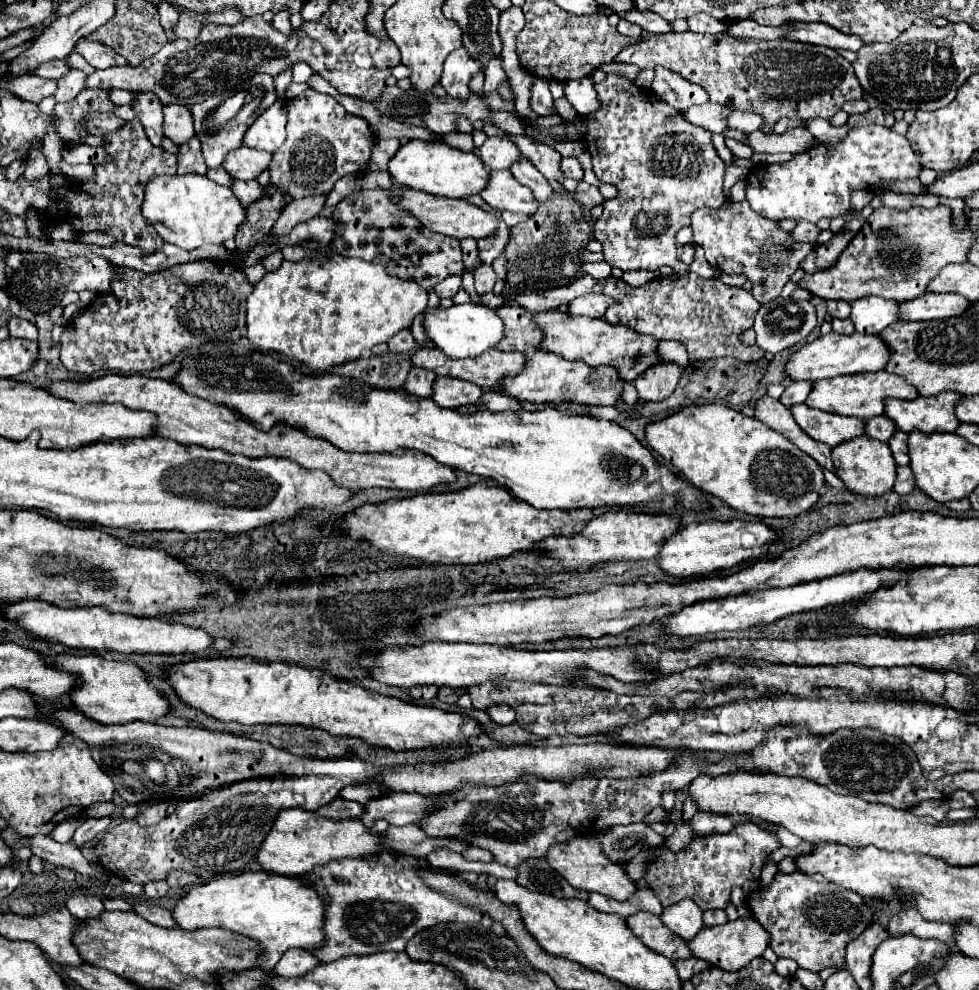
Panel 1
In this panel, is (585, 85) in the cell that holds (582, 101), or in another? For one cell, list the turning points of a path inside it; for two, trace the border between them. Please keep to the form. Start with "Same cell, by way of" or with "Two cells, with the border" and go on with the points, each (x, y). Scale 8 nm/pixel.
Same cell, by way of (586, 93)

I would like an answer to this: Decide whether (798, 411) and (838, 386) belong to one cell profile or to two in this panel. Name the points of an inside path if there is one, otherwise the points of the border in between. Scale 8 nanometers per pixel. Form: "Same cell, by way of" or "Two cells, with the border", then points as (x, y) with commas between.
Two cells, with the border (805, 402), (805, 405), (808, 405), (812, 410), (821, 410), (829, 413), (836, 413), (838, 416), (856, 417), (858, 420), (864, 420)

